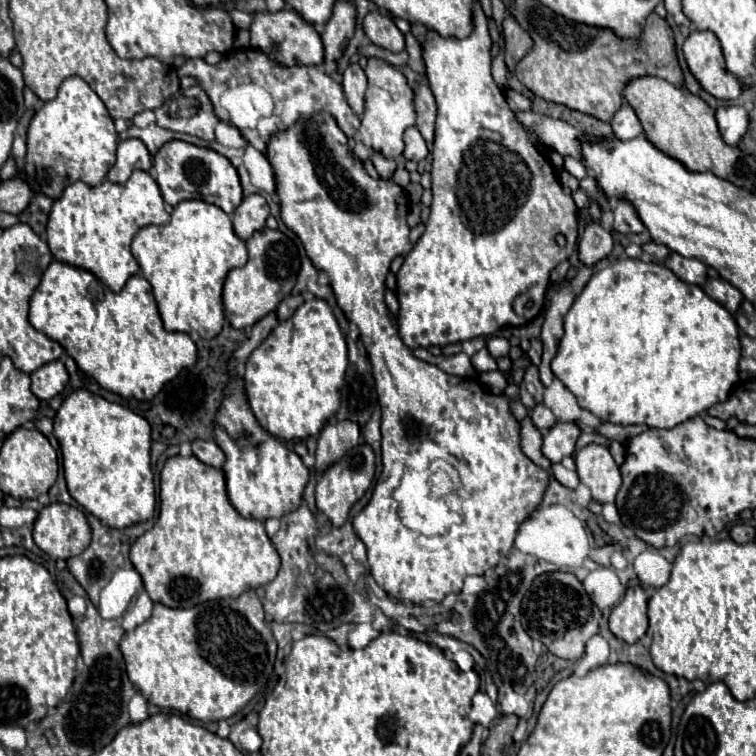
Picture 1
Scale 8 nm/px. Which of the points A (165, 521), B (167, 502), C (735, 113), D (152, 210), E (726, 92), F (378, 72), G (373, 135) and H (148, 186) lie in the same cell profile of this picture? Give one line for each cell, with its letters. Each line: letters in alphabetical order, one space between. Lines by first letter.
A B
C
D H
E
F G

